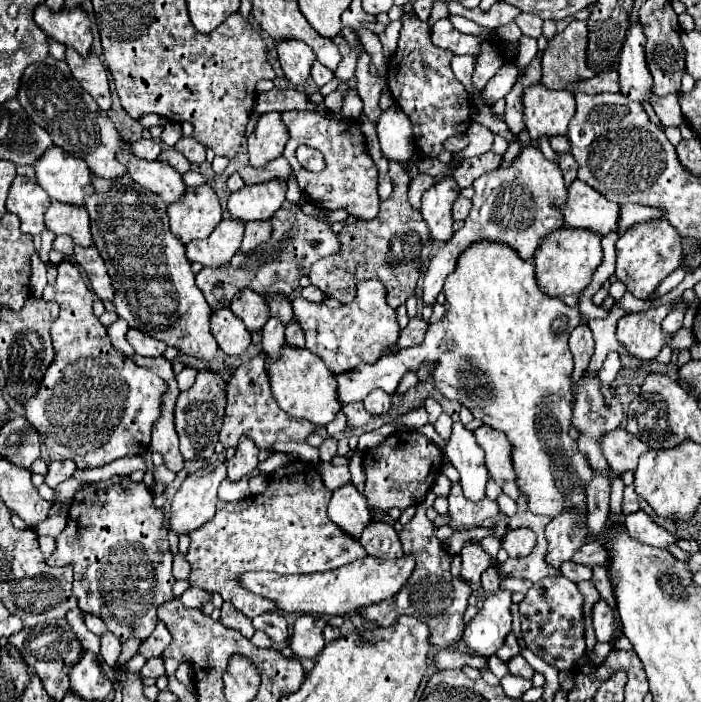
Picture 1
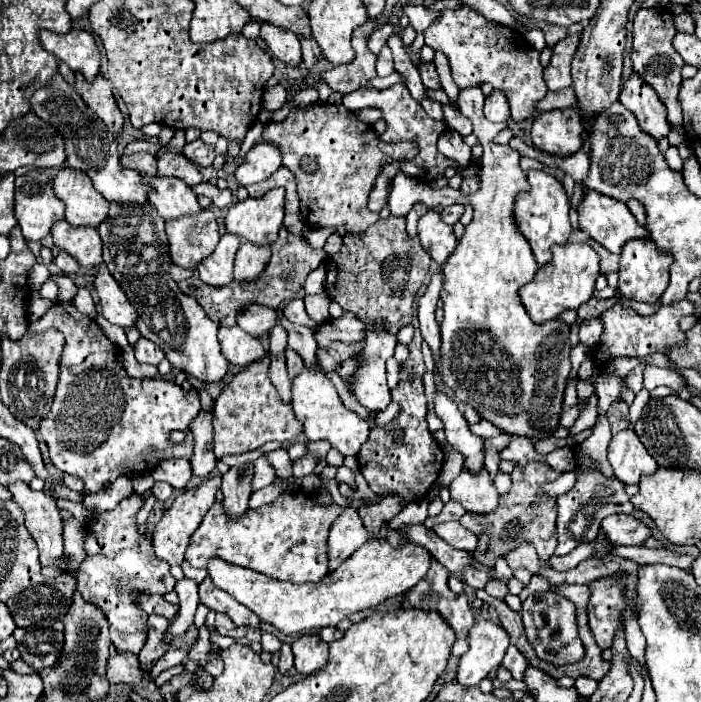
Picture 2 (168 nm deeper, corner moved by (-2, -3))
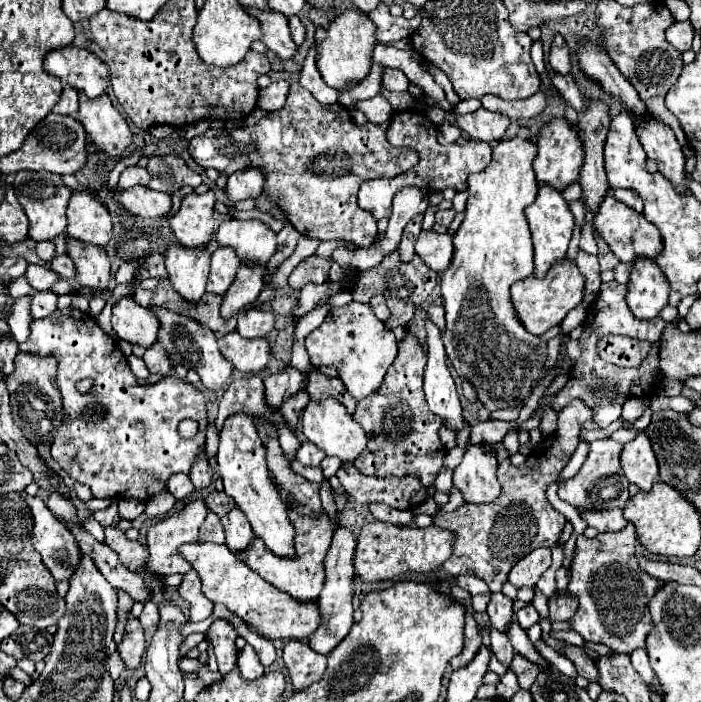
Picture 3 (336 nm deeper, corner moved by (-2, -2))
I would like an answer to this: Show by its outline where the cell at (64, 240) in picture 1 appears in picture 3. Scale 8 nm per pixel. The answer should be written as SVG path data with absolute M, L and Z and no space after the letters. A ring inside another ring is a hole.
M67 254L55 256L55 258L51 260L51 270L53 270L55 274L59 274L59 278L65 278L65 280L75 278L75 264L73 264L73 260L71 260Z

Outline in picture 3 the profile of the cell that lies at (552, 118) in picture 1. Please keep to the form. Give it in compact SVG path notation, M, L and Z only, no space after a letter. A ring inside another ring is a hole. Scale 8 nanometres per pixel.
M557 118L557 120L549 122L541 130L537 146L539 146L539 154L533 160L533 170L537 174L539 184L547 184L547 186L563 192L569 184L577 182L577 176L579 176L579 170L581 170L581 164L583 164L583 146L577 138L575 128L567 120Z

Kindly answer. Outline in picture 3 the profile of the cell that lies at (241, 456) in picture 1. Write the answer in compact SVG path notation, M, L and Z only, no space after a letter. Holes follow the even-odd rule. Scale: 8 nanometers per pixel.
M235 508L235 510L231 510L231 514L223 516L221 522L223 522L223 528L225 528L225 538L227 538L225 544L227 544L227 548L233 554L245 552L251 546L253 538L255 538L245 514L239 508Z

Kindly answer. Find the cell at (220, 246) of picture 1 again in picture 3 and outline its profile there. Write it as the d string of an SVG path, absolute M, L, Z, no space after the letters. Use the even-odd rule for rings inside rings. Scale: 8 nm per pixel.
M217 248L211 256L211 272L209 272L209 282L207 282L207 292L213 294L225 294L231 282L235 280L237 268L241 266L239 258L231 254L227 248Z

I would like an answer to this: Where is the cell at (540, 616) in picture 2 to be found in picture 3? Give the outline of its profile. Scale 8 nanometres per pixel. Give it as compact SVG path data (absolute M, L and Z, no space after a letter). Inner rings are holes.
M567 646L565 650L563 650L563 654L575 664L575 668L577 668L577 672L579 672L579 676L583 676L583 678L587 678L589 682L595 682L595 684L599 684L599 672L597 672L597 666L595 666L595 662L579 648L579 646Z

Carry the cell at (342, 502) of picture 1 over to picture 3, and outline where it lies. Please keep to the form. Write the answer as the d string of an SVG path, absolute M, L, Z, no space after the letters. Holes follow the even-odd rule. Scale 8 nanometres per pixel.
M339 528L333 536L331 548L325 558L325 586L319 596L319 614L321 614L321 626L309 636L309 646L319 652L319 654L329 654L351 630L353 626L353 578L355 578L355 568L353 568L353 554L355 554L355 534L347 528Z

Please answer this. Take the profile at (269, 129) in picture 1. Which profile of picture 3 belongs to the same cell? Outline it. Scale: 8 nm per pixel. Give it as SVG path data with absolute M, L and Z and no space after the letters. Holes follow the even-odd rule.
M241 170L235 176L229 176L227 186L225 186L225 194L231 200L231 204L239 202L239 200L247 200L247 198L257 198L261 188L265 184L265 176L259 174L259 170Z

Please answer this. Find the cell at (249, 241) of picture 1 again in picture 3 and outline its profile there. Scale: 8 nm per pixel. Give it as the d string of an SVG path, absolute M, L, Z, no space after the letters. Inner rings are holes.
M241 266L237 272L235 282L223 296L221 304L221 318L229 320L235 318L245 306L255 306L257 296L263 290L263 266Z

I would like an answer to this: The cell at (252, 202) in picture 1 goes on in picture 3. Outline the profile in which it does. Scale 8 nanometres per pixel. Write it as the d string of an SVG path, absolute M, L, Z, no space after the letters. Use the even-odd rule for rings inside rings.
M225 220L217 228L215 240L223 248L233 248L243 264L265 266L277 250L275 232L259 220Z

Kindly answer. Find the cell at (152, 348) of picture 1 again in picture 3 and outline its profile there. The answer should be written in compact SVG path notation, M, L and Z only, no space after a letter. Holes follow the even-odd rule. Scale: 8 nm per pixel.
M155 344L151 350L145 352L143 356L147 368L151 374L159 374L159 376L167 376L171 370L171 360L169 354L165 352L165 348L161 344Z

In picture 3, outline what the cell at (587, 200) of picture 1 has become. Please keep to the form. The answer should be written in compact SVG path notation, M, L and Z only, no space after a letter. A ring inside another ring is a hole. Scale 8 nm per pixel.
M607 196L603 200L603 206L599 206L599 210L595 214L595 230L601 234L601 238L609 244L609 248L621 262L635 262L641 256L655 260L659 256L659 252L663 250L663 240L661 240L659 228L655 224L647 222L643 214L631 210L629 206L615 200L613 196Z

